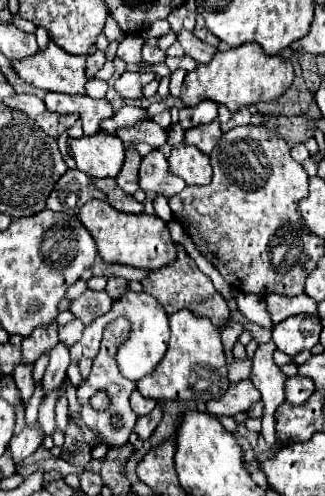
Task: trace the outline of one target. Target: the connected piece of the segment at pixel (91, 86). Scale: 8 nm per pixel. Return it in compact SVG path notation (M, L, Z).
M89 80L87 82L87 94L93 98L103 98L107 94L107 82L103 80Z

